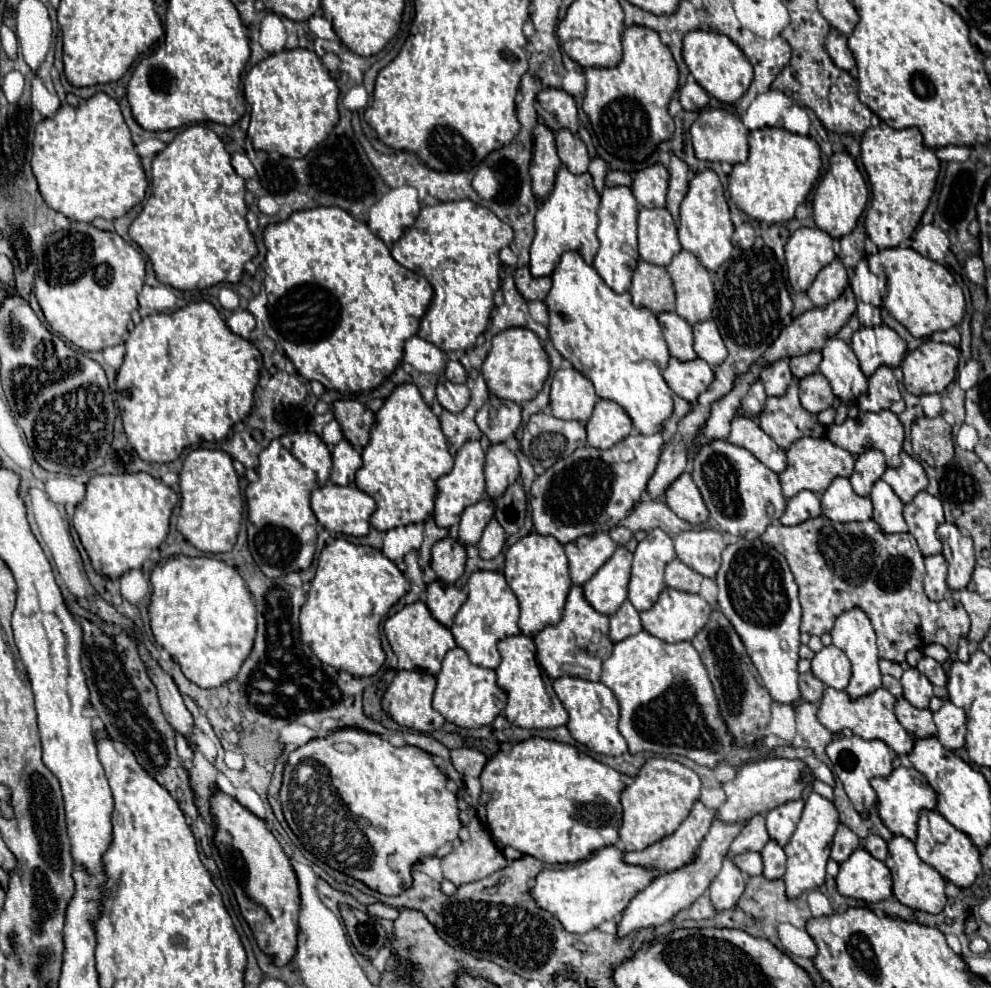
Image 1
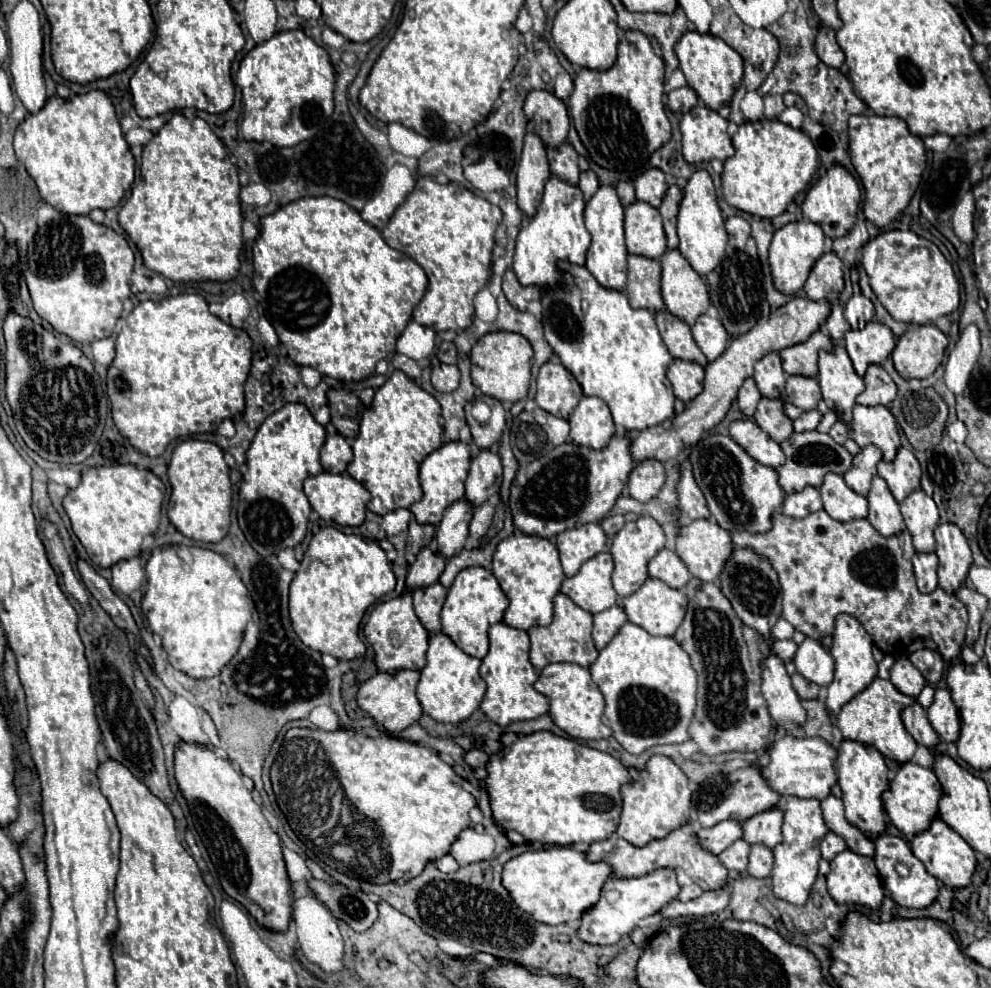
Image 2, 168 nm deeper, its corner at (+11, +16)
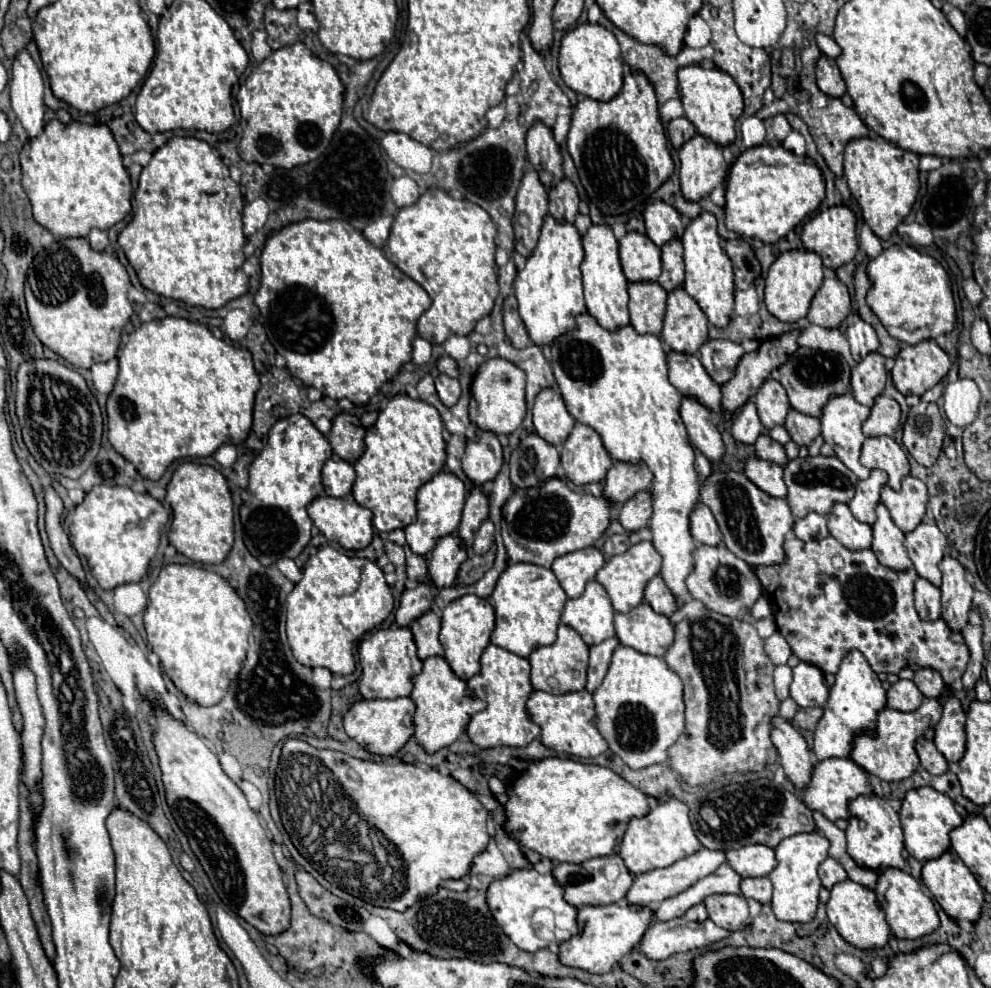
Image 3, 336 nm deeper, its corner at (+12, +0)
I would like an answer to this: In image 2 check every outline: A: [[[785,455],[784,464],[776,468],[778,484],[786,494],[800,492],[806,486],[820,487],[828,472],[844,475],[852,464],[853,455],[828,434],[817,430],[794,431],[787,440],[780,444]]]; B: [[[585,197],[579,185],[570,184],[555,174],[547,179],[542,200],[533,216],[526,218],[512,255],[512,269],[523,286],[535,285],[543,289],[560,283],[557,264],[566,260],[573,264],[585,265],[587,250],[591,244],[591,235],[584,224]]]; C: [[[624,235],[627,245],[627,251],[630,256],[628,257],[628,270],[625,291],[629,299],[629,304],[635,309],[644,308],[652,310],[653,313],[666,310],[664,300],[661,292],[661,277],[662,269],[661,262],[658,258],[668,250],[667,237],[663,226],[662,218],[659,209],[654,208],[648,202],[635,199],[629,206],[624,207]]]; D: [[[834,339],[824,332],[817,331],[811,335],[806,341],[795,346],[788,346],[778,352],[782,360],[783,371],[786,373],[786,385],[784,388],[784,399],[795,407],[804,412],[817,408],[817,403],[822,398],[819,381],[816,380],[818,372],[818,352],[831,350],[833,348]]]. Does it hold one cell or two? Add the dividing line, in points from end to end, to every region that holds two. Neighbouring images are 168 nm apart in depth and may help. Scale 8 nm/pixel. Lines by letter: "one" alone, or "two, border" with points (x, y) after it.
A: one
B: one
C: two, border (630, 255), (637, 253), (657, 259)
D: two, border (786, 375), (799, 373), (815, 377)

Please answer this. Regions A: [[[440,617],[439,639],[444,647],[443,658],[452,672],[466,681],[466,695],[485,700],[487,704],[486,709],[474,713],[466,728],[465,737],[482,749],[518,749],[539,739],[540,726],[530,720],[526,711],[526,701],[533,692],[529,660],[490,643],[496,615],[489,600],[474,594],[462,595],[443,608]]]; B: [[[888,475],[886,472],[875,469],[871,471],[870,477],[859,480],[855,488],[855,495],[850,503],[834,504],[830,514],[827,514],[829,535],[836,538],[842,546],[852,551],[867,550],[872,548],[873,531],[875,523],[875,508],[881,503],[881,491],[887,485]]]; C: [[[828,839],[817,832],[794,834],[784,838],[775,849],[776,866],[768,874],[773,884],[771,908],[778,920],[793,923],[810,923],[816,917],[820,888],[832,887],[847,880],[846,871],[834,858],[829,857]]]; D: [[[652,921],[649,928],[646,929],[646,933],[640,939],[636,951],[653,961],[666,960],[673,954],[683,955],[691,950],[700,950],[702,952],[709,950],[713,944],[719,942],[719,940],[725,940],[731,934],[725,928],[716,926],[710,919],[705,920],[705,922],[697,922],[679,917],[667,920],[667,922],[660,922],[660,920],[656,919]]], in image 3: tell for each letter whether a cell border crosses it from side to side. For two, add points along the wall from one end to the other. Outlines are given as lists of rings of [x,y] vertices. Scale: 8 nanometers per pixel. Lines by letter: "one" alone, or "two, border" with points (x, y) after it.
A: two, border (491, 643), (483, 650), (479, 658), (479, 670), (467, 681)
B: two, border (848, 504), (851, 513), (858, 520), (867, 523), (871, 527)
C: two, border (829, 857), (817, 868), (821, 886)
D: one

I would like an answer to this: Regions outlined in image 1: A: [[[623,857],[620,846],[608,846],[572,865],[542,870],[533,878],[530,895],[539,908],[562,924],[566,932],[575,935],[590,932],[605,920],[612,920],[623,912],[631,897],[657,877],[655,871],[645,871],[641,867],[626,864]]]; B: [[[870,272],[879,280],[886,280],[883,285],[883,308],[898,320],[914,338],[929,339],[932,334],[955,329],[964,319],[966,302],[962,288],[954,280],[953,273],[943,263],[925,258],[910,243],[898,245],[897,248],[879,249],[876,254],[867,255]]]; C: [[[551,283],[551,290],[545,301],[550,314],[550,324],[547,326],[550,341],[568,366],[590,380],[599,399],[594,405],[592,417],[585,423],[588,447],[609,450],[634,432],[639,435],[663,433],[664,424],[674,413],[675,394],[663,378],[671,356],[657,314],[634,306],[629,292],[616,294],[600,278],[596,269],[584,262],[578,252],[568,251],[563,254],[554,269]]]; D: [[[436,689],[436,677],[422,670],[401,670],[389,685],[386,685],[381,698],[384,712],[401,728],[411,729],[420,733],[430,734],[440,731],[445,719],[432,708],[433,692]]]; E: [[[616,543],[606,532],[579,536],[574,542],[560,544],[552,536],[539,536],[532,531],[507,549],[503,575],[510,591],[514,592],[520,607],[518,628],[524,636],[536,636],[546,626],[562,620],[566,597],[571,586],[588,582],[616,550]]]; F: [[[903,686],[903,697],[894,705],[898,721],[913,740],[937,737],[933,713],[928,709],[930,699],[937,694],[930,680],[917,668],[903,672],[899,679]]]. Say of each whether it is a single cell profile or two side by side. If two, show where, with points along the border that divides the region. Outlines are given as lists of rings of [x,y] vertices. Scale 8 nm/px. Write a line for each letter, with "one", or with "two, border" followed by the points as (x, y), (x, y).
A: one
B: one
C: two, border (599, 399), (609, 399), (616, 403), (629, 418), (634, 431)
D: one
E: two, border (565, 545), (564, 553), (568, 562), (568, 572), (572, 585)
F: two, border (902, 697), (916, 707), (927, 709)

